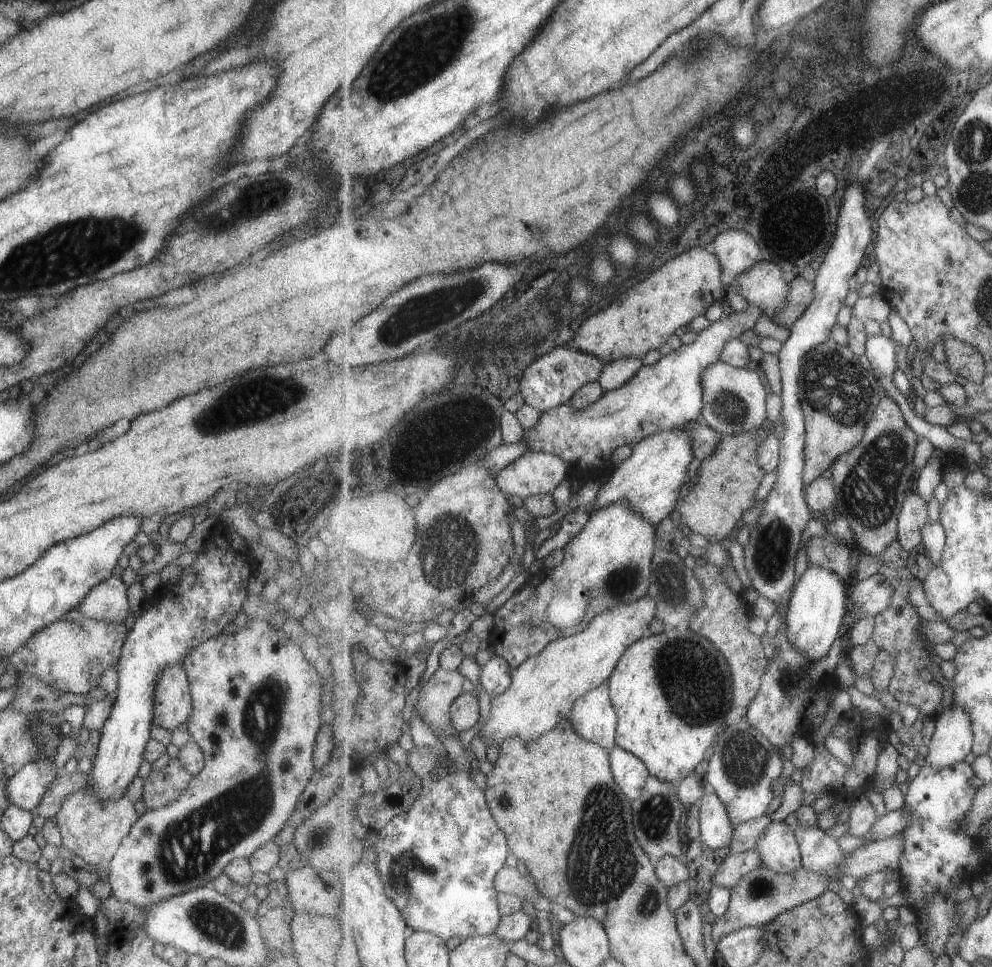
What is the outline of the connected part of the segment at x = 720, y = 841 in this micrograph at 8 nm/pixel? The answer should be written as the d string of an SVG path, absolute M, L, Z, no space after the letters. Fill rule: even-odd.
M709 784L706 789L707 794L699 803L702 831L699 840L713 849L725 848L733 838L733 822L717 792Z

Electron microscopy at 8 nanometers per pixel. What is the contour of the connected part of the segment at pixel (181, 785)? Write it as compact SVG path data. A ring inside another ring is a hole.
M170 758L161 770L152 770L142 781L141 800L146 811L164 807L173 802L185 790L192 775L178 761Z

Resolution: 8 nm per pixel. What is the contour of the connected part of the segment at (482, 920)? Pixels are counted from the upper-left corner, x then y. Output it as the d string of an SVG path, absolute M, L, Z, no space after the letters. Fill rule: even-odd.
M451 765L447 766L447 774L443 778L435 778L429 775L425 782L423 782L423 792L419 796L419 800L408 812L403 812L395 816L383 829L376 833L373 845L377 850L377 865L380 867L382 878L384 879L387 893L397 902L397 908L404 914L405 921L410 929L410 932L431 932L433 936L441 936L443 940L449 940L450 938L460 938L461 941L474 938L475 936L492 934L499 928L502 917L500 912L500 902L496 888L497 872L501 871L501 868L506 866L507 858L512 853L511 846L509 846L508 837L501 831L497 820L493 817L492 810L489 809L489 802L486 798L486 792L481 790L475 780L471 778L469 771L459 772L459 770L453 770Z

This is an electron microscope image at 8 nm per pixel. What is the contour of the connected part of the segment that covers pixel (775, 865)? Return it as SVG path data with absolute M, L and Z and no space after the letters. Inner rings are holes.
M784 820L771 821L759 834L756 849L764 865L779 874L791 874L803 867L797 832Z

